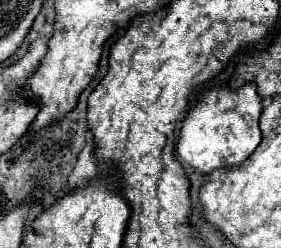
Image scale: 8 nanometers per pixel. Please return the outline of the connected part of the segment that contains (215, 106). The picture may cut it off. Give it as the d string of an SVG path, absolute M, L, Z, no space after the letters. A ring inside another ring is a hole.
M251 84L239 88L237 92L231 92L223 86L205 92L199 98L199 104L195 104L183 120L177 142L177 156L201 174L241 164L255 152L255 148L261 142L261 108L263 104L257 96L257 88Z

